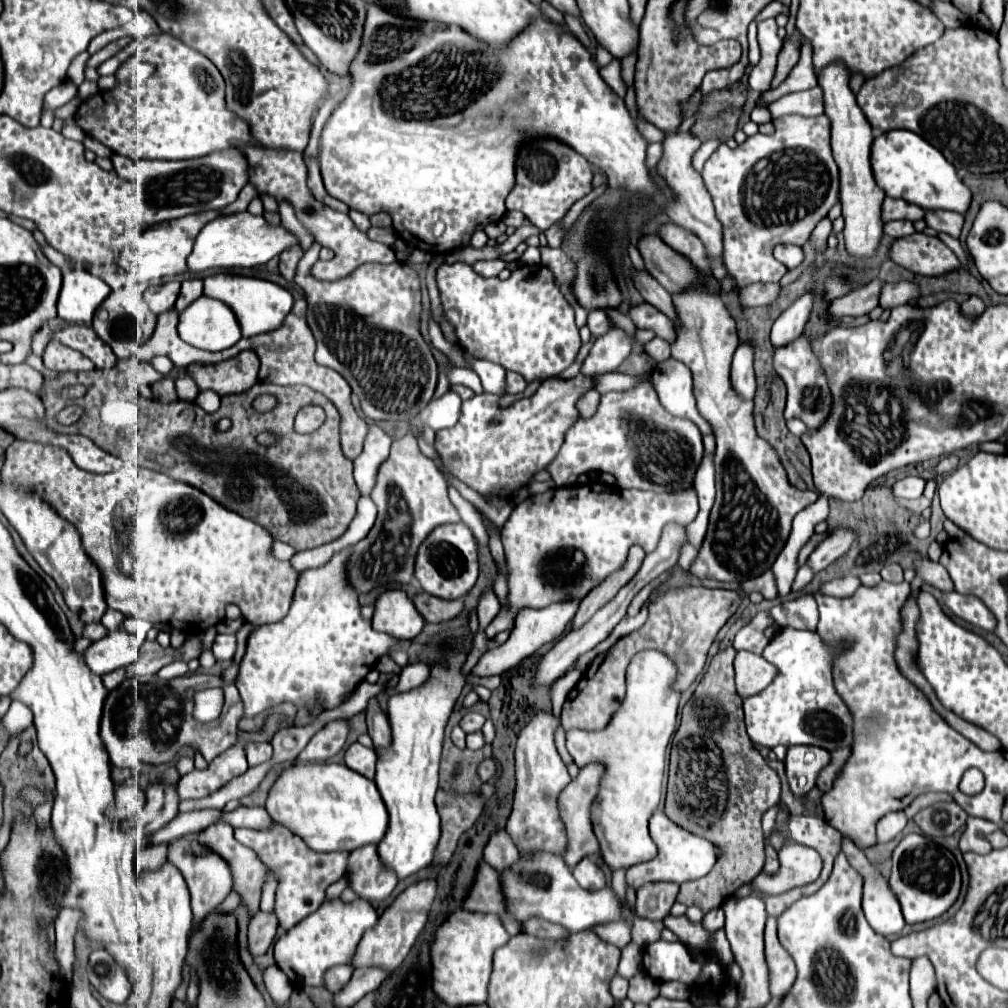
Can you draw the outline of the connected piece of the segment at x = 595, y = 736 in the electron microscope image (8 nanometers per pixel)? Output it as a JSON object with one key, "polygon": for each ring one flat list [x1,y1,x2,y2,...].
{"polygon":[[644,649,638,651,628,669,626,669,626,695,620,707,614,711,610,723,602,731,568,731,566,733,566,749,572,755,574,763,582,769,586,765,600,763,604,775,600,779,600,789,596,801,590,807,590,821,594,825,594,835,600,843,602,861,612,869,628,869,636,863,644,863,656,857,656,845,648,835,648,821,652,813,658,809,662,799,662,785,664,785,664,771,666,771,666,747,670,737,676,733,676,717,678,717,678,701,680,691,672,689,678,677,676,663,662,651]]}

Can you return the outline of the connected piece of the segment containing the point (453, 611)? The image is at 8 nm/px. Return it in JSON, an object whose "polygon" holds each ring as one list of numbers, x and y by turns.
{"polygon":[[428,593,414,595,414,607,424,617,426,623,442,623,456,617,462,611,462,599,438,599]]}

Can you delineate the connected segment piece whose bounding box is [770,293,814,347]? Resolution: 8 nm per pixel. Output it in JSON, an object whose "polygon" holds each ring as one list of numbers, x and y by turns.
{"polygon":[[804,293,800,299,796,299,772,325,772,333,770,333,770,343,772,347,786,347,790,345,794,339,800,337,810,309,812,309,812,295]]}

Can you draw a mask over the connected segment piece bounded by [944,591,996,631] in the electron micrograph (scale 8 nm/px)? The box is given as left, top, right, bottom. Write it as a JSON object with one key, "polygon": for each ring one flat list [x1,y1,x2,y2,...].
{"polygon":[[956,591,952,593,944,593,944,603,964,621,976,625,976,627,982,627,986,631,994,631,996,627,996,619,994,615,986,609,986,605,976,599,976,597,964,597]]}

